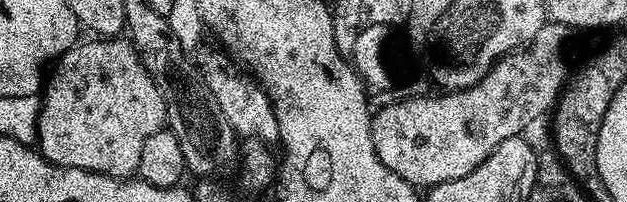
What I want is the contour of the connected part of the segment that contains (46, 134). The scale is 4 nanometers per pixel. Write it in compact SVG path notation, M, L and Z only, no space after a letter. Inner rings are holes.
M117 36L115 38L105 38L103 40L92 40L96 42L77 41L62 57L51 67L52 79L47 79L42 90L42 101L40 104L40 115L36 125L35 145L40 151L40 155L53 162L56 166L69 166L70 168L82 168L86 172L98 172L106 176L115 178L130 178L138 171L138 159L142 157L142 147L146 144L149 136L154 136L154 132L165 129L168 113L166 104L162 100L162 92L154 84L154 80L146 72L146 68L140 63L140 55L136 53L135 46L127 37Z

